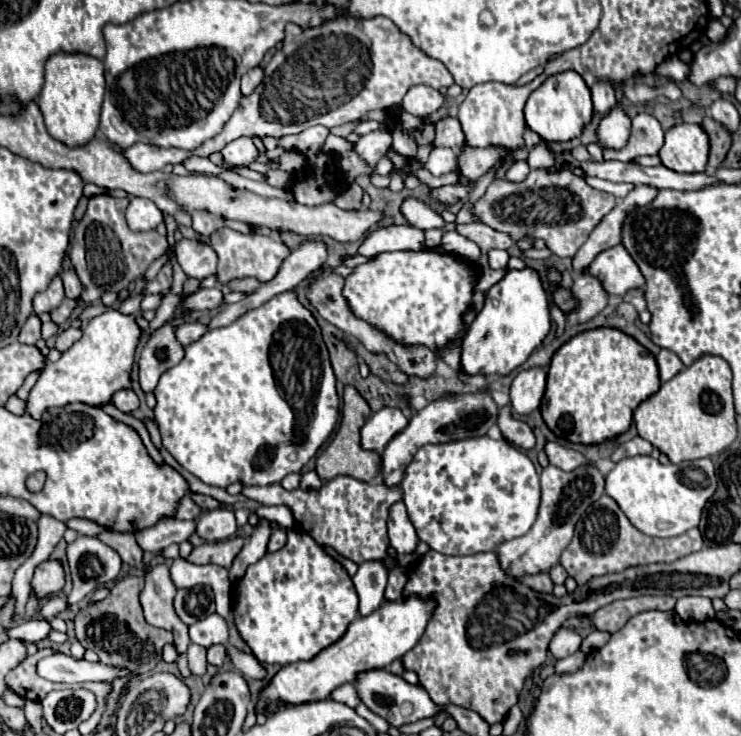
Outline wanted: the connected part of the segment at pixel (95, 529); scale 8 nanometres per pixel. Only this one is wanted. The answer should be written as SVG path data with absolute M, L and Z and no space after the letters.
M69 519L67 521L67 527L69 529L75 529L79 535L97 535L103 531L101 525L89 521L89 519Z

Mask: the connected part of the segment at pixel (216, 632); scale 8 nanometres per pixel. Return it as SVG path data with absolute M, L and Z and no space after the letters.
M217 613L193 623L189 627L189 637L193 643L209 649L211 645L225 645L227 637L229 637L229 627L225 623L223 617L219 617Z

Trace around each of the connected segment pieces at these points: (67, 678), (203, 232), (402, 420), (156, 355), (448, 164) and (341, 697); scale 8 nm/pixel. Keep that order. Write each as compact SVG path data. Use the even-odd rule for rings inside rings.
M53 653L37 663L37 673L57 683L83 683L83 681L109 681L125 677L127 671L107 667L103 663L89 663L85 659L73 659L63 653Z
M193 211L191 217L193 217L193 229L195 229L201 237L205 237L205 239L207 239L209 235L213 235L213 231L217 231L217 229L221 229L221 227L231 227L231 229L243 233L239 221L231 221L231 219L225 221L223 217L215 217L215 215L207 213L207 211Z
M383 407L381 411L373 413L367 423L361 429L361 447L367 451L381 453L385 445L407 427L407 417L401 413L401 409Z
M167 323L167 325L159 327L157 331L153 331L153 335L145 343L145 347L141 351L141 357L139 357L139 383L141 383L141 389L145 393L153 393L157 383L159 383L159 377L169 367L175 367L183 359L183 355L185 355L185 347L181 347L181 343L177 343L177 339L175 339L175 325Z
M435 147L429 155L429 161L425 163L425 169L433 175L433 177L441 177L449 171L453 171L457 167L457 155L453 149L449 147Z
M342 685L338 687L331 693L331 699L335 699L335 701L341 701L341 703L345 703L345 705L349 705L349 707L357 707L359 703L361 703L361 699L359 699L359 695L357 695L357 687L353 687L353 685Z

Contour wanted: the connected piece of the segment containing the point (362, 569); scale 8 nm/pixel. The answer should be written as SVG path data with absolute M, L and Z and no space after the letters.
M365 561L359 565L353 585L359 595L359 615L373 613L383 603L383 591L387 585L387 567L385 563Z

